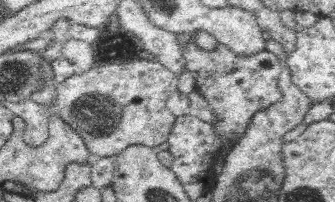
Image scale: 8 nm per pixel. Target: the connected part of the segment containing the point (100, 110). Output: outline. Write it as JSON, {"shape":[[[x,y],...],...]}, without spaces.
{"shape":[[[103,42],[94,53],[95,67],[57,84],[55,101],[43,105],[43,115],[47,115],[47,119],[53,114],[61,116],[75,128],[93,159],[114,157],[135,144],[157,149],[160,143],[168,141],[176,117],[168,110],[167,98],[178,90],[178,76],[154,58],[121,65],[99,65],[98,60],[107,61]]]}

